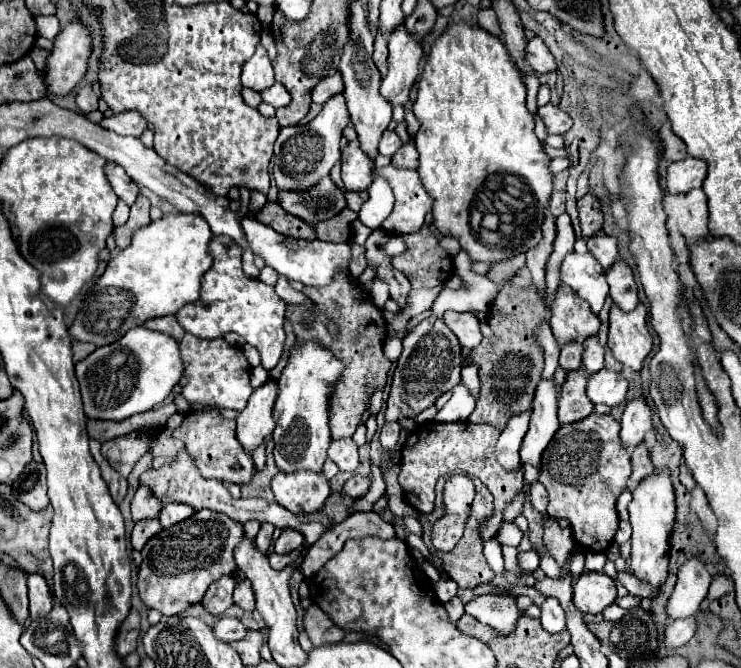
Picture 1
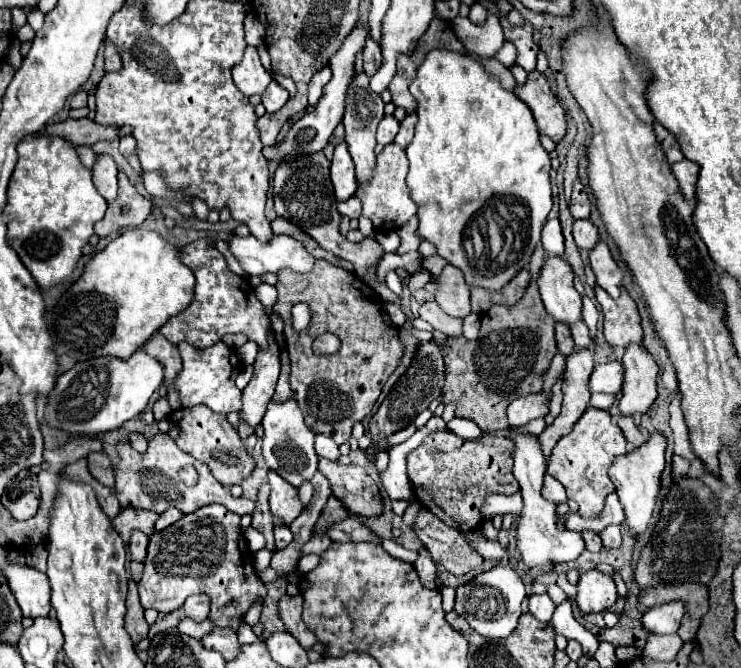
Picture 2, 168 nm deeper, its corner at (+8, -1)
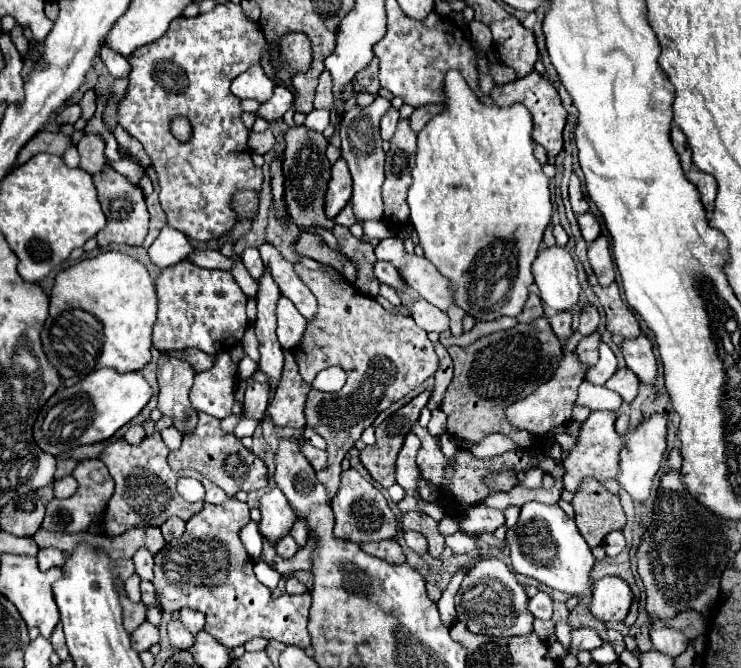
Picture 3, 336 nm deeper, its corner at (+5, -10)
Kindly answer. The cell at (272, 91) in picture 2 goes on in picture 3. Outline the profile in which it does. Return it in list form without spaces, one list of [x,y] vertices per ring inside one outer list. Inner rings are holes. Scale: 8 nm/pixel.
[[[275,86],[273,96],[259,106],[255,116],[263,118],[263,120],[269,120],[269,122],[279,120],[291,108],[291,104],[293,104],[293,92],[287,86]]]

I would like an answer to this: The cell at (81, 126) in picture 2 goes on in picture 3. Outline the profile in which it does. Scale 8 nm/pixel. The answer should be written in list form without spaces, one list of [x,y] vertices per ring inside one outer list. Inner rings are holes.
[[[39,132],[37,136],[33,136],[33,140],[29,140],[29,144],[25,144],[25,148],[21,148],[21,152],[17,154],[17,164],[13,168],[25,164],[37,152],[61,156],[67,148],[69,148],[69,136],[63,136],[61,132]]]

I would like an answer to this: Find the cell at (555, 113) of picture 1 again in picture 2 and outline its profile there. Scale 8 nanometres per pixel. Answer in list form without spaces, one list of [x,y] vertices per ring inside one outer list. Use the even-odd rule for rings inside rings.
[[[528,73],[526,85],[518,85],[514,93],[532,109],[538,133],[548,135],[556,143],[566,135],[564,109],[558,103],[556,95],[550,91],[550,85],[542,73]]]

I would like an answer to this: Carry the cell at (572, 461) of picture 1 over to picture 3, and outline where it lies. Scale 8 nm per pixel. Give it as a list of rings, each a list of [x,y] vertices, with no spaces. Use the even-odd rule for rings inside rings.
[[[593,410],[591,416],[585,420],[581,432],[579,432],[579,440],[575,444],[575,448],[571,450],[571,454],[563,460],[563,466],[565,466],[565,488],[575,492],[579,482],[587,476],[599,480],[599,482],[605,482],[609,478],[617,478],[617,472],[619,472],[619,452],[621,448],[625,446],[623,444],[623,438],[615,432],[615,420],[617,420],[617,414],[611,412],[611,410]]]

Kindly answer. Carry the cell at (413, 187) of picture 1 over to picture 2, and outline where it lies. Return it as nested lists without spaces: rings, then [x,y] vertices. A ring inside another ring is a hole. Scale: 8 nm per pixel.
[[[390,143],[376,157],[374,175],[372,175],[370,183],[358,183],[356,197],[362,201],[362,215],[368,217],[374,223],[376,231],[384,231],[384,225],[390,227],[390,229],[396,229],[396,227],[404,225],[412,215],[416,215],[418,207],[410,199],[410,189],[406,185],[406,175],[408,175],[406,153],[398,145]]]

